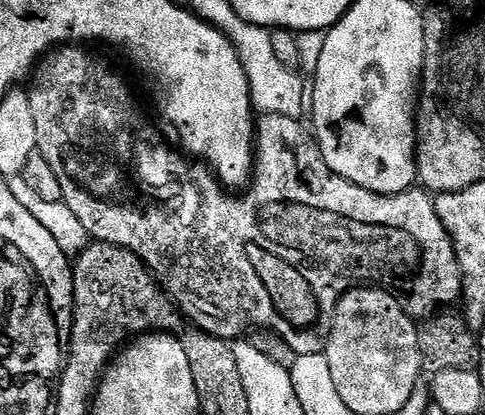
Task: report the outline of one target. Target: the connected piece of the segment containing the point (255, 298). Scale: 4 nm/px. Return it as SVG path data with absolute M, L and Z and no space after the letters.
M62 45L51 50L37 64L36 74L33 76L34 88L29 88L30 108L32 109L32 125L34 126L34 136L36 137L36 150L52 165L52 173L56 173L56 181L60 181L62 190L62 202L76 213L80 225L86 230L87 236L91 240L100 243L111 243L117 247L128 249L136 257L140 257L146 264L148 270L158 281L158 286L170 296L170 302L182 312L183 316L195 328L209 333L217 339L227 341L238 341L247 333L255 329L264 331L281 332L284 327L282 319L279 318L276 309L273 307L271 294L268 293L259 275L253 269L245 253L246 245L256 245L257 248L264 249L265 252L272 253L275 257L280 257L293 268L300 271L301 276L311 287L318 303L318 316L311 320L311 327L289 326L289 329L281 332L284 341L292 345L292 349L300 355L321 355L326 349L326 337L330 333L330 318L334 316L334 307L348 291L353 291L360 287L372 287L389 291L399 305L404 309L404 313L415 321L421 321L443 309L449 308L450 303L457 304L462 297L462 270L456 257L456 249L452 245L450 235L444 229L438 214L434 209L433 198L425 190L411 189L402 191L398 195L377 195L344 177L334 174L329 165L324 161L324 157L318 151L317 142L309 130L306 131L301 126L299 120L283 115L262 115L256 123L256 139L254 152L254 170L252 172L252 182L245 188L244 193L237 199L237 194L227 193L220 186L217 178L212 174L209 166L199 165L197 162L188 161L187 156L181 150L169 147L166 143L161 143L158 139L149 139L146 134L150 127L142 120L142 115L138 112L138 107L134 104L134 95L130 92L130 87L118 75L106 71L106 67L98 59L93 59L86 52L87 48L82 45Z

